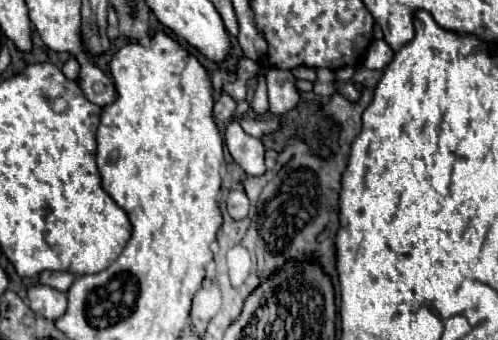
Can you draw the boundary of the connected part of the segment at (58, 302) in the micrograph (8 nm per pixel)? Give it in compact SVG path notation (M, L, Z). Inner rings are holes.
M40 283L32 285L28 289L26 297L28 297L28 305L32 307L32 311L36 315L40 315L44 319L52 319L52 321L56 321L60 315L64 315L66 305L68 305L66 293L56 291L48 285L40 285Z

